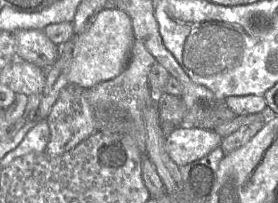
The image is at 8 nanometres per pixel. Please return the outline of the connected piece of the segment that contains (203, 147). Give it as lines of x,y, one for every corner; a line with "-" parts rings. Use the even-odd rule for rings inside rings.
178,126
166,136
165,146
172,161
182,167
221,146
222,139
213,129

